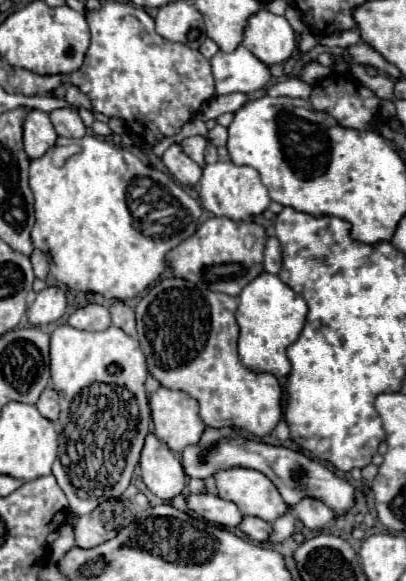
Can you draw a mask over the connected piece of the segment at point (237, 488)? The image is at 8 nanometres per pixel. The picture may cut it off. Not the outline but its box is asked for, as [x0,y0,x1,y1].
[214,468,288,522]

